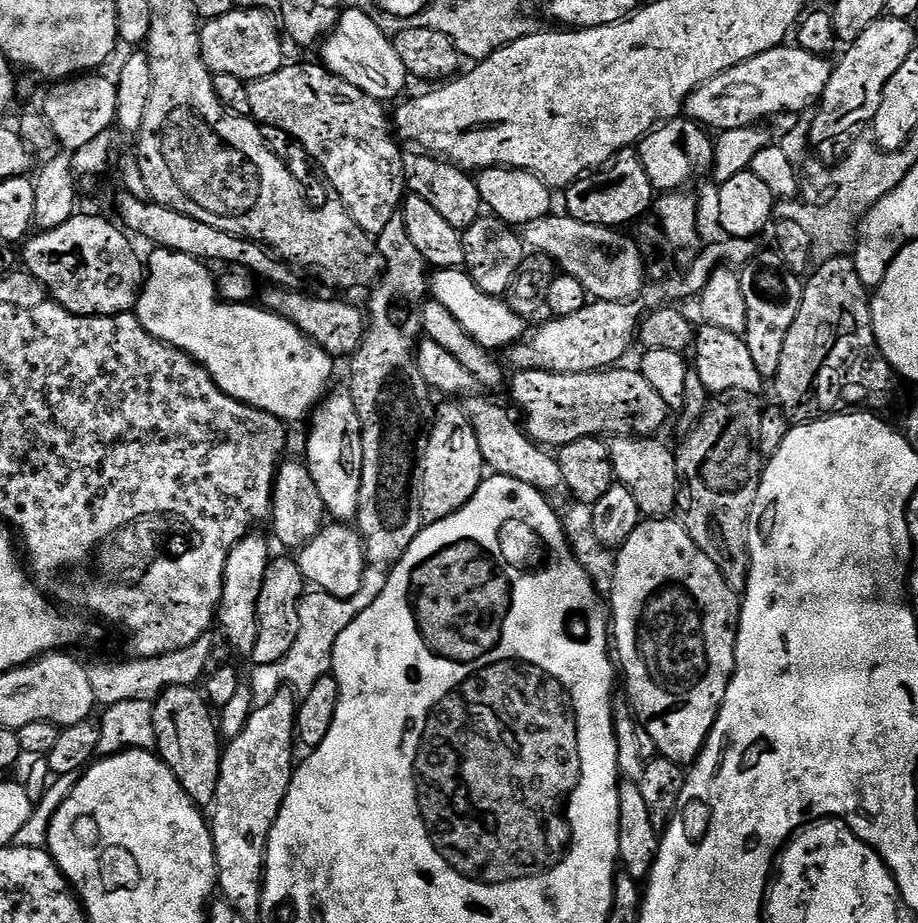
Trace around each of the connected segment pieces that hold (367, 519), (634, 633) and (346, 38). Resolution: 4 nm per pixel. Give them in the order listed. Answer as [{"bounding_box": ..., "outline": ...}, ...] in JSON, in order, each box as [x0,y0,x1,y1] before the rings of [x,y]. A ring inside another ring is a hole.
[{"bounding_box":[350,211,430,566],"outline":[[[403,211],[396,212],[394,218],[390,218],[386,230],[382,230],[382,234],[378,237],[378,247],[380,256],[384,259],[384,273],[379,283],[371,289],[371,292],[373,291],[372,297],[368,300],[368,308],[366,307],[366,331],[364,333],[364,340],[360,344],[359,350],[353,352],[350,357],[350,363],[352,363],[352,384],[350,383],[350,391],[354,398],[354,406],[358,410],[360,425],[362,426],[362,482],[360,483],[360,505],[358,506],[355,523],[358,525],[360,539],[364,541],[364,554],[367,563],[372,566],[395,566],[402,558],[402,554],[406,554],[406,550],[410,550],[410,542],[420,533],[422,527],[416,469],[418,467],[418,457],[422,451],[422,437],[426,432],[426,416],[424,420],[424,411],[428,408],[430,389],[426,381],[422,378],[422,370],[418,370],[418,362],[416,361],[416,349],[418,347],[418,341],[422,336],[420,313],[417,309],[425,303],[426,297],[430,292],[430,265],[422,258],[422,254],[418,254],[418,246],[414,246],[414,242],[410,242],[410,234],[406,234],[406,222],[404,221]]]},{"bounding_box":[610,519,741,766],"outline":[[[645,519],[634,530],[634,534],[630,534],[630,538],[626,538],[626,542],[618,549],[615,556],[616,573],[612,576],[612,600],[610,596],[610,632],[614,637],[614,652],[618,657],[618,668],[624,671],[624,680],[628,683],[626,693],[631,701],[632,711],[635,719],[642,725],[643,735],[648,740],[652,739],[653,746],[657,748],[655,751],[659,755],[681,766],[691,765],[704,748],[706,738],[718,718],[722,698],[726,698],[726,686],[730,686],[732,672],[736,669],[736,628],[740,625],[741,601],[718,570],[718,566],[714,566],[714,562],[710,562],[710,558],[706,558],[706,554],[702,554],[702,550],[694,542],[694,538],[690,538],[690,534],[686,534],[684,525],[680,523],[679,519]]]},{"bounding_box":[322,7,410,102],"outline":[[[345,7],[340,14],[340,23],[328,33],[323,41],[322,63],[329,72],[341,76],[350,86],[358,86],[370,98],[389,102],[410,83],[406,66],[394,50],[390,36],[377,21],[372,21],[363,7]]]}]

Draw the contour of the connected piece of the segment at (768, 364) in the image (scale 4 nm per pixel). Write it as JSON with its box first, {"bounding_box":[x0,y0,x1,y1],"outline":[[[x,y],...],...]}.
{"bounding_box":[740,251,805,378],"outline":[[[761,251],[755,260],[743,265],[740,272],[742,298],[746,298],[746,330],[743,337],[758,374],[765,378],[774,378],[778,374],[782,346],[786,346],[786,334],[790,334],[790,326],[794,326],[794,318],[798,318],[800,313],[805,286],[805,281],[785,266],[779,251],[771,251]]]}

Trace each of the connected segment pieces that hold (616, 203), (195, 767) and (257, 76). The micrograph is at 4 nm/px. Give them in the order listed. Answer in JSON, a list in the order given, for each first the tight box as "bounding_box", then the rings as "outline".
[{"bounding_box":[563,147,654,230],"outline":[[[635,147],[624,148],[605,167],[569,184],[563,196],[567,215],[578,218],[578,222],[617,230],[623,229],[623,224],[634,223],[654,204],[654,189],[650,178],[646,178],[646,170],[642,170],[640,153]]]},{"bounding_box":[153,685,222,810],"outline":[[[186,685],[166,689],[153,703],[155,751],[164,765],[178,778],[182,790],[201,810],[216,803],[222,737],[217,717],[199,687]]]},{"bounding_box":[200,8,286,82],"outline":[[[252,8],[249,12],[240,11],[233,10],[222,14],[222,18],[203,21],[200,29],[200,53],[209,72],[234,74],[234,78],[245,82],[261,80],[279,72],[285,67],[286,59],[284,60],[285,41],[277,21],[273,17],[272,21],[260,8]]]}]

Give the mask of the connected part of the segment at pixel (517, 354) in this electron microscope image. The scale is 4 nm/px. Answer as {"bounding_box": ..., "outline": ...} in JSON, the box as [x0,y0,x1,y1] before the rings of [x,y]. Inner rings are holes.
{"bounding_box":[507,298,646,374],"outline":[[[605,298],[589,302],[578,314],[548,321],[536,333],[525,335],[518,344],[507,349],[507,363],[513,364],[516,372],[542,370],[558,374],[598,372],[619,365],[628,352],[632,340],[637,339],[638,325],[646,309],[640,302],[621,302],[616,298]]]}

